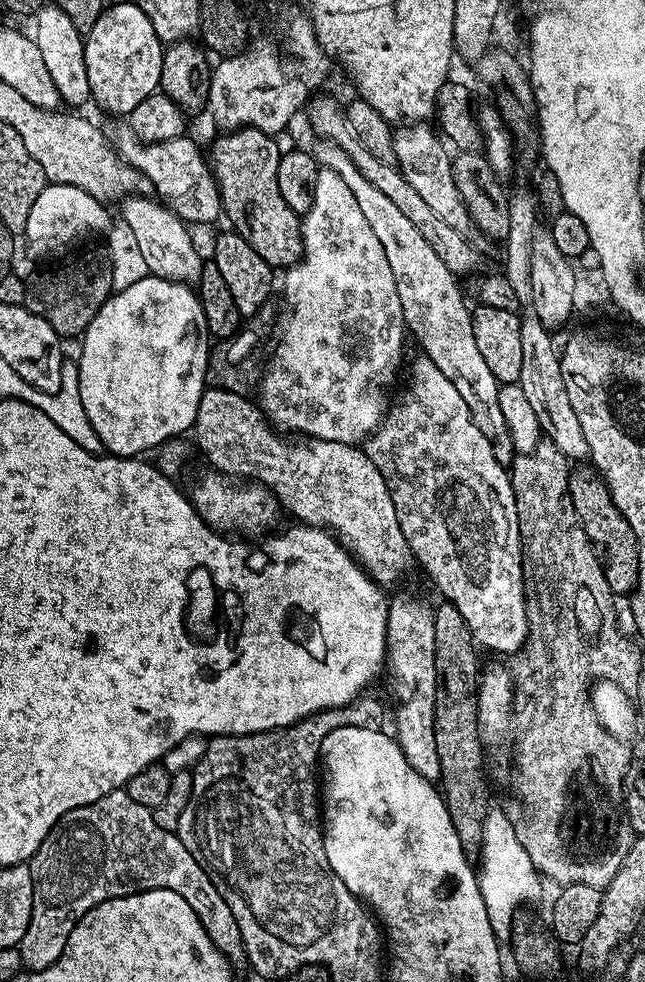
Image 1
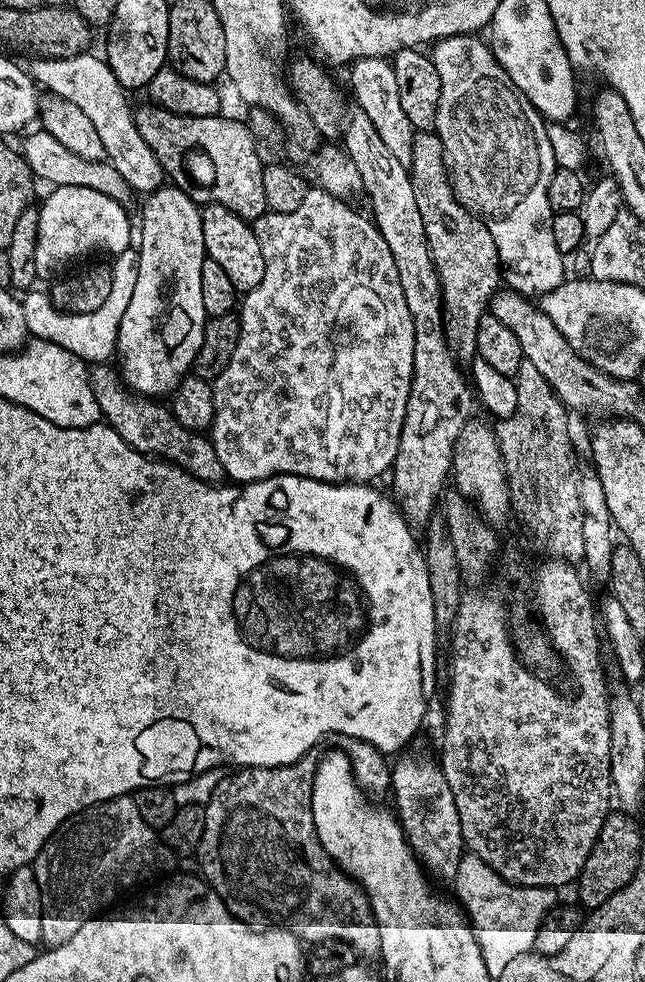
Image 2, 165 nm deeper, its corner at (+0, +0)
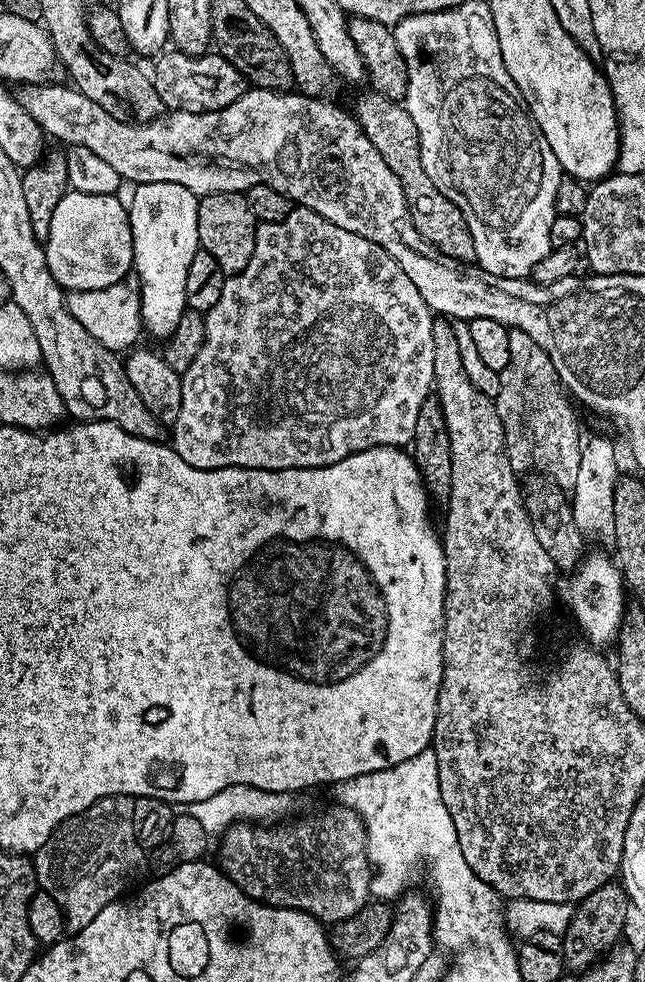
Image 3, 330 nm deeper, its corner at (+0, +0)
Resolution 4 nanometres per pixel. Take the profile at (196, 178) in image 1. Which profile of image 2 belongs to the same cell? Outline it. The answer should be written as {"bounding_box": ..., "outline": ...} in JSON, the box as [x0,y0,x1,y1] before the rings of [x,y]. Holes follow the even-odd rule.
{"bounding_box":[28,52,165,194],"outline":[[[92,52],[76,55],[68,59],[46,59],[35,57],[28,66],[29,75],[37,85],[45,88],[51,95],[62,97],[78,106],[82,114],[90,119],[102,141],[107,161],[118,170],[126,180],[131,191],[151,194],[163,187],[165,181],[164,168],[157,156],[148,146],[142,134],[138,132],[135,113],[130,106],[125,89],[115,78],[107,61],[96,57]]]}

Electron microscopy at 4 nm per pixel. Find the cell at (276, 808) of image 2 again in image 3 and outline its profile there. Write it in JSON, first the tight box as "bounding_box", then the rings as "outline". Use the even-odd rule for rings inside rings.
{"bounding_box":[218,806,372,926],"outline":[[[343,806],[333,809],[333,812],[320,812],[305,820],[293,819],[275,826],[253,826],[248,822],[231,824],[218,840],[220,871],[225,872],[250,898],[275,908],[302,910],[325,926],[342,922],[342,918],[350,918],[350,914],[358,914],[362,906],[369,904],[372,896],[372,863],[368,861],[364,823],[356,813]]]}

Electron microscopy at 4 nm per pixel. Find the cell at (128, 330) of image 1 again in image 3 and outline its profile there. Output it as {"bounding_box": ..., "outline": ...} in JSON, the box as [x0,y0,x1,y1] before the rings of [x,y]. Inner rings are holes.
{"bounding_box":[127,182,201,342],"outline":[[[150,182],[138,184],[131,189],[132,201],[127,201],[128,221],[132,231],[134,246],[134,273],[141,284],[140,322],[145,333],[157,336],[160,342],[174,334],[174,326],[178,326],[178,318],[188,308],[186,302],[186,274],[190,271],[190,262],[194,262],[194,254],[201,251],[198,238],[198,206],[200,201],[186,186],[178,186],[174,182]]]}

